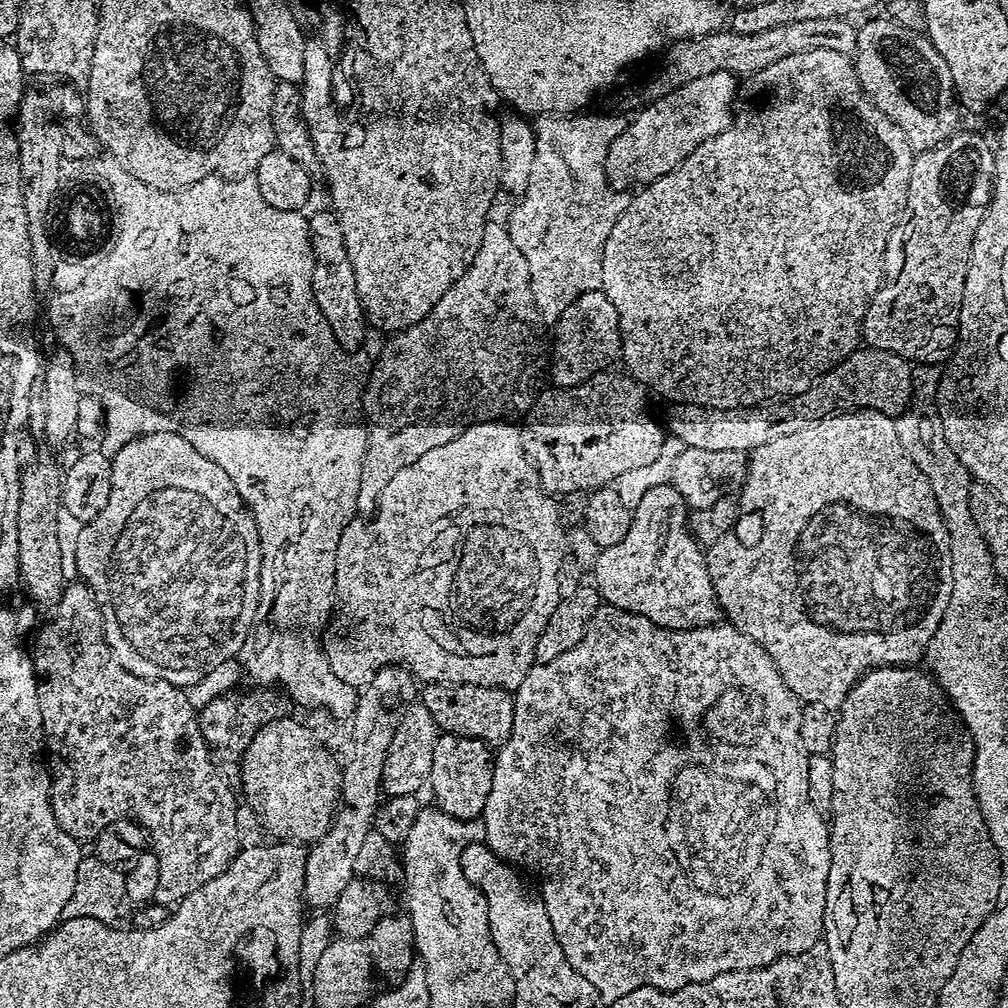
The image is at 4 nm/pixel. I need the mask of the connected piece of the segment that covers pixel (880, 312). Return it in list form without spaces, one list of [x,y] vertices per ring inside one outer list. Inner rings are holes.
[[[957,131],[955,136],[937,148],[916,152],[914,170],[910,172],[906,223],[903,225],[904,245],[900,248],[896,268],[887,269],[887,279],[872,299],[864,319],[862,340],[867,347],[898,354],[916,366],[939,361],[939,356],[947,357],[961,337],[960,311],[968,268],[972,265],[972,247],[996,187],[996,154],[993,145],[988,145],[987,138],[976,132],[964,131]]]

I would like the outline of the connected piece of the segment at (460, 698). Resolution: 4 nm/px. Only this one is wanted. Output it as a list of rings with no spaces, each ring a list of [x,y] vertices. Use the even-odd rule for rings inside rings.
[[[457,684],[451,690],[428,690],[422,703],[434,714],[441,733],[481,740],[489,746],[503,746],[516,731],[516,698],[509,689],[487,688],[481,684]]]

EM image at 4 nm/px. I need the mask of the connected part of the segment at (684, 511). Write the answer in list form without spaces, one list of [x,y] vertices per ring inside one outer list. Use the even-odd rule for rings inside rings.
[[[671,483],[646,489],[640,505],[635,505],[630,534],[618,546],[603,549],[596,560],[595,591],[611,607],[650,618],[650,622],[663,628],[686,630],[703,625],[704,608],[716,604],[716,591],[708,573],[705,549],[689,529],[684,529],[688,514],[687,501]]]

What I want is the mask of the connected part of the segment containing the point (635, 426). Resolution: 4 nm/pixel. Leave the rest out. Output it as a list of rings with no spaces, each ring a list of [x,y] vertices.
[[[605,370],[576,388],[553,387],[536,397],[522,435],[526,454],[549,493],[589,493],[650,467],[663,454],[666,428],[648,409],[649,393],[631,374],[621,372]]]

